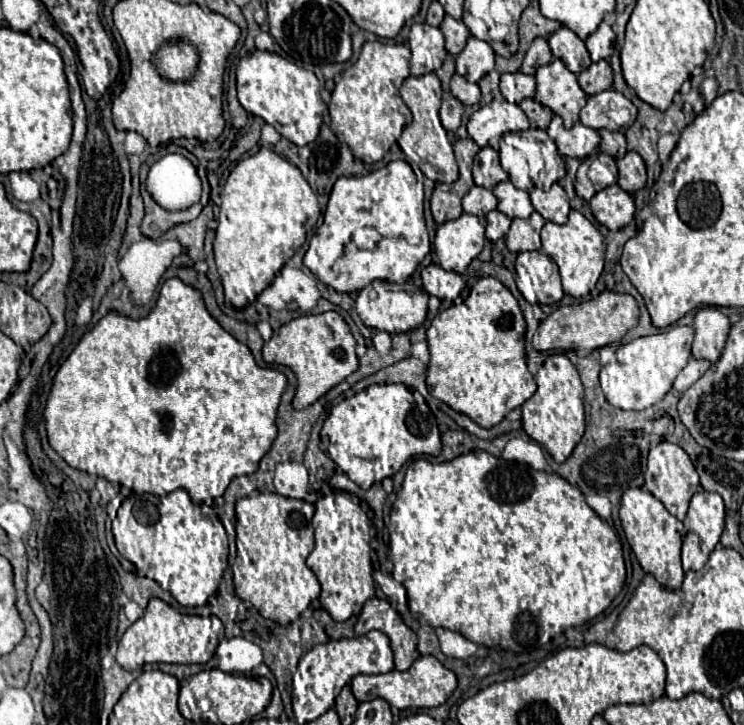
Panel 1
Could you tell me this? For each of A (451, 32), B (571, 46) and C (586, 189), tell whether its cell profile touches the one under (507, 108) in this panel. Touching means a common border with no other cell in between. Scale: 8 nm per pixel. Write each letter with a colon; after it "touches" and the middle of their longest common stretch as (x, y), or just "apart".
A: apart
B: apart
C: apart

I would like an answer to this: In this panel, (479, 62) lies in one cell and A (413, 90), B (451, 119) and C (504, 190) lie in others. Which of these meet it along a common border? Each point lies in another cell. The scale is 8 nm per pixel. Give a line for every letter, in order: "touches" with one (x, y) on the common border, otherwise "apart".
A: apart
B: apart
C: apart

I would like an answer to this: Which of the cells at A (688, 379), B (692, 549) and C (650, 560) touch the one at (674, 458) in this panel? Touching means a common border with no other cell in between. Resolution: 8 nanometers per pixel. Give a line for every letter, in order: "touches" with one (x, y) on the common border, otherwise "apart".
A: apart
B: touches (689, 503)
C: touches (662, 503)

